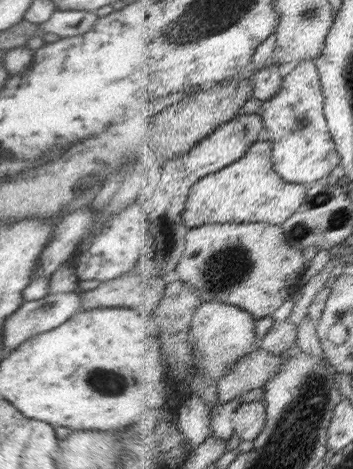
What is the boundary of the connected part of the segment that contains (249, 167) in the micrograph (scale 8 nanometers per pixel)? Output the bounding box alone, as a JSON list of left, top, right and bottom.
[183,139,310,229]

